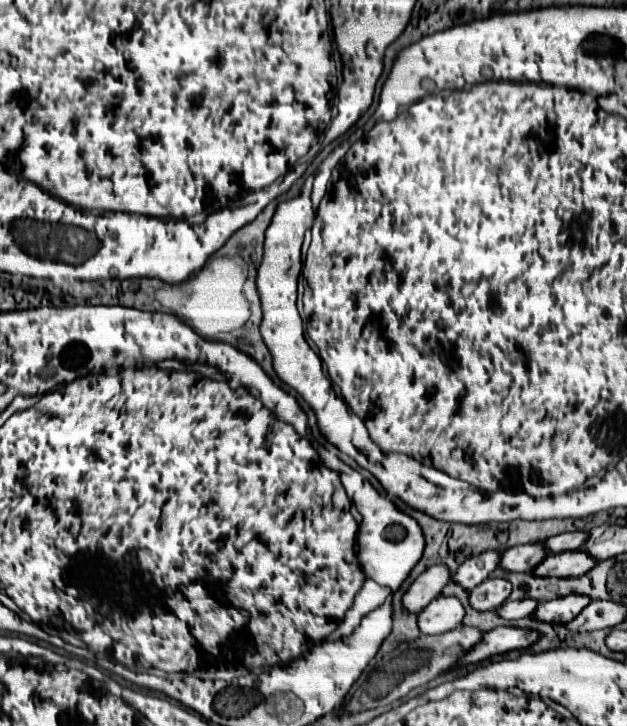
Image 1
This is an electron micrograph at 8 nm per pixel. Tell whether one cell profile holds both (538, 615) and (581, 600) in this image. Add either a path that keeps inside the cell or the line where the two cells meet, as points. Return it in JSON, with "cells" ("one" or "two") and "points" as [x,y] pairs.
{"cells":"one","points":[[559,608]]}

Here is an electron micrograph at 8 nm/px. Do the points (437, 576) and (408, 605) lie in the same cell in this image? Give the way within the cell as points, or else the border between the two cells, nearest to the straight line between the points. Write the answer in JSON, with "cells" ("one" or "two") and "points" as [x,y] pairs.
{"cells":"one","points":[[423,591]]}

